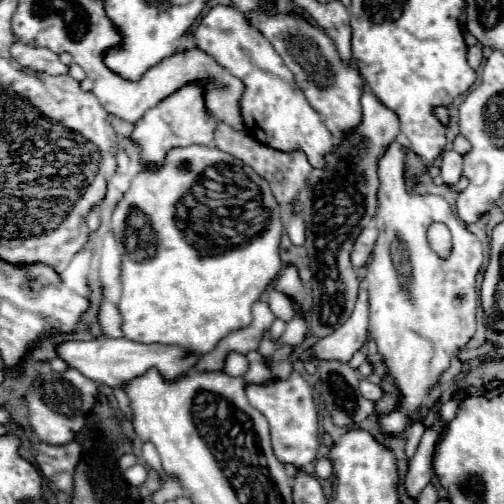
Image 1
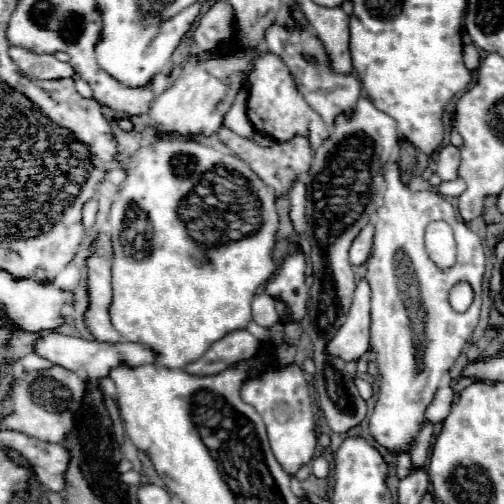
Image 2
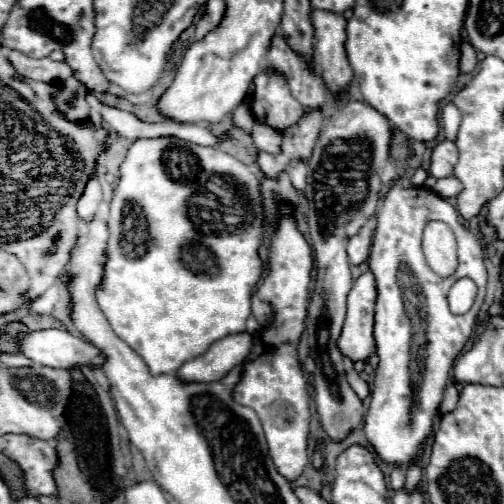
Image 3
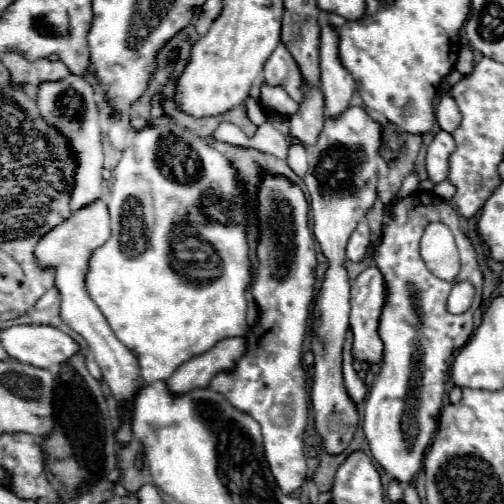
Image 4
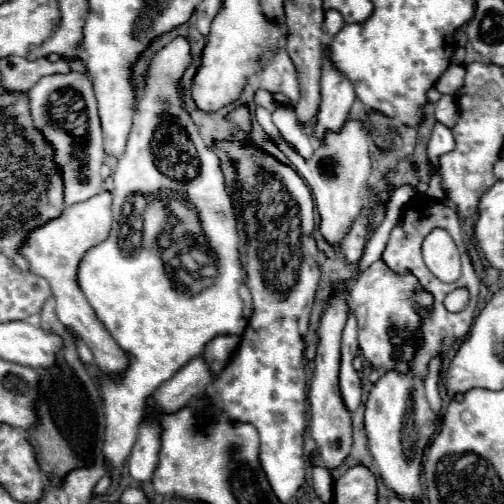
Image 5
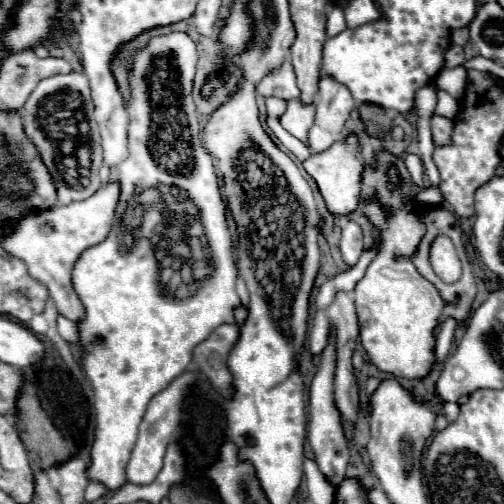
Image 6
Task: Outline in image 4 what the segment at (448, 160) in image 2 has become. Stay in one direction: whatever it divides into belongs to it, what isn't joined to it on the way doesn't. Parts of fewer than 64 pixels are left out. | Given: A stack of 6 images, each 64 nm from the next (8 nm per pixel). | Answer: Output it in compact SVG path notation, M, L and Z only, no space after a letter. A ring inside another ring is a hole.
M440 130L432 144L428 146L428 156L426 156L426 168L428 168L428 178L436 184L448 178L448 156L456 150L454 138Z

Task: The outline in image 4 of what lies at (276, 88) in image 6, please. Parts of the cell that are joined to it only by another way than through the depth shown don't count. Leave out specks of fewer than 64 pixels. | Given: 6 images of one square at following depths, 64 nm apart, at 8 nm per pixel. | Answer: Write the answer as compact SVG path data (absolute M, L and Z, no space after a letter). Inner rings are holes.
M282 42L266 60L262 78L266 84L282 86L296 102L304 100L304 78L300 76L300 68L296 68L296 60L292 60L292 54L284 48Z

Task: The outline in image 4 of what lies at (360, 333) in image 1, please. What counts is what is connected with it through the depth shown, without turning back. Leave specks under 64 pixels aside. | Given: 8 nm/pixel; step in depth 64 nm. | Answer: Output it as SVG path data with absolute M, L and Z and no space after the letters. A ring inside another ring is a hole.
M376 266L366 268L352 284L352 292L350 292L350 330L352 330L352 356L356 360L362 362L380 362L382 358L382 342L378 338L378 318L382 312L382 304L386 298L386 290L384 290L384 280L382 274L378 272Z

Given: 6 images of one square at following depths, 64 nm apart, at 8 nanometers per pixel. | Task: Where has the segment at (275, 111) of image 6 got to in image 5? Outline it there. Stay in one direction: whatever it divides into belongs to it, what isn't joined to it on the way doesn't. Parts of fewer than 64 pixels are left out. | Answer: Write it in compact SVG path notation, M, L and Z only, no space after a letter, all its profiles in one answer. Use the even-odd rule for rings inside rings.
M256 90L256 92L254 92L254 100L256 100L256 104L264 106L264 108L270 110L270 112L274 112L274 110L278 108L278 104L274 102L274 98L272 98L268 92L264 92L264 90Z

